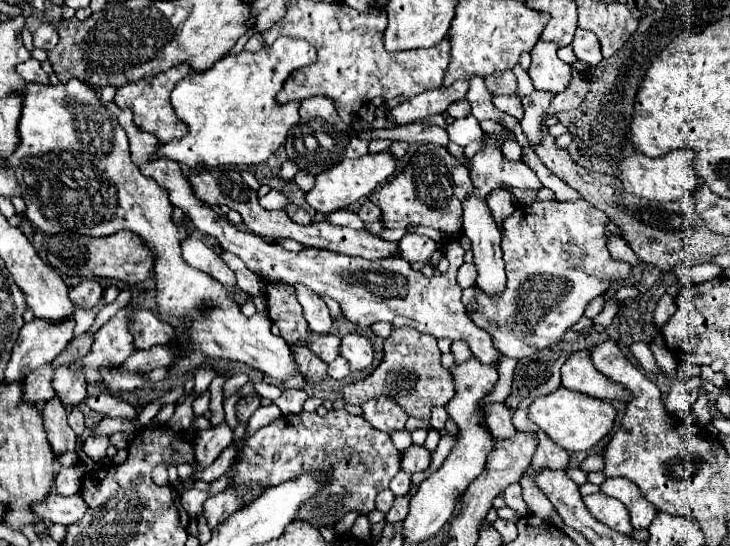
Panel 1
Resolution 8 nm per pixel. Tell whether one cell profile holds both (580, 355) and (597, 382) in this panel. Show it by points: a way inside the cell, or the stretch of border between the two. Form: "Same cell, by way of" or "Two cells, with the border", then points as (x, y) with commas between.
Same cell, by way of (588, 372)

